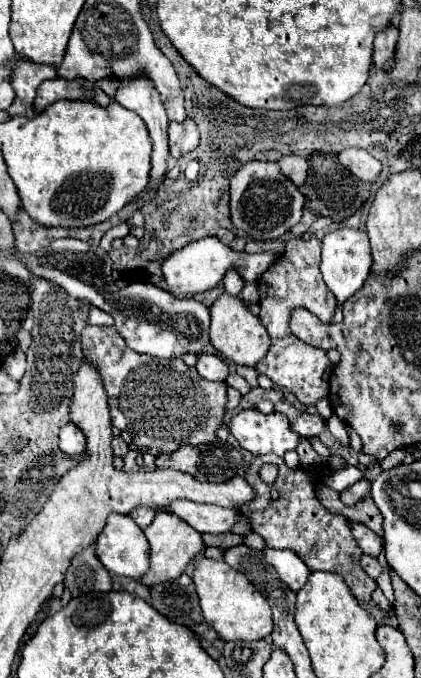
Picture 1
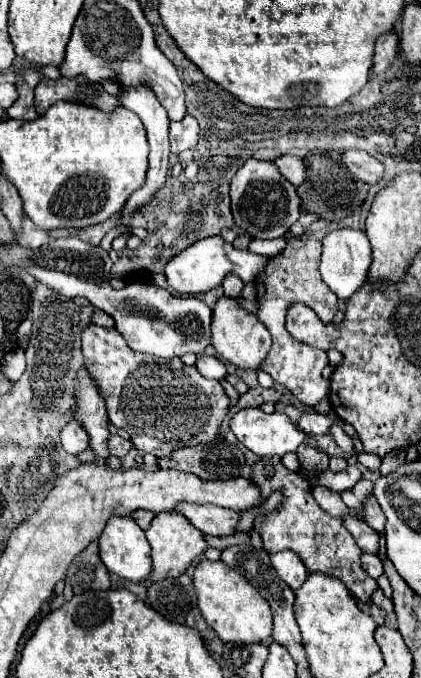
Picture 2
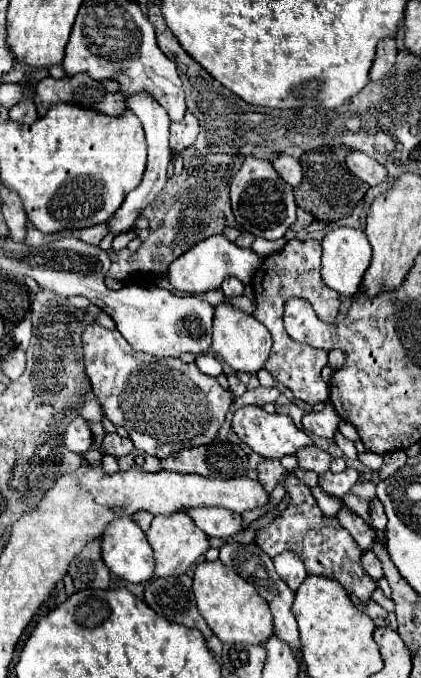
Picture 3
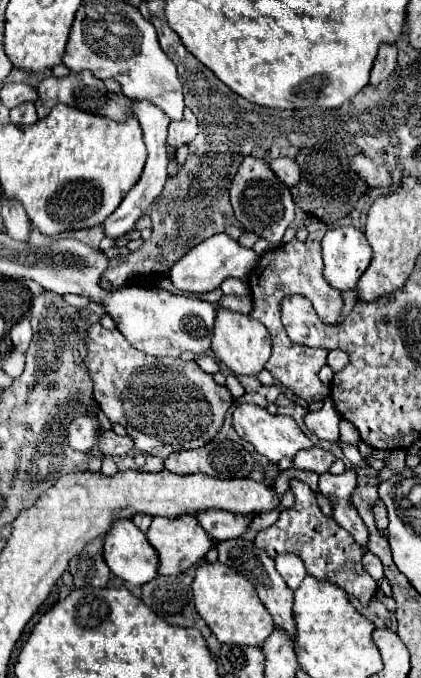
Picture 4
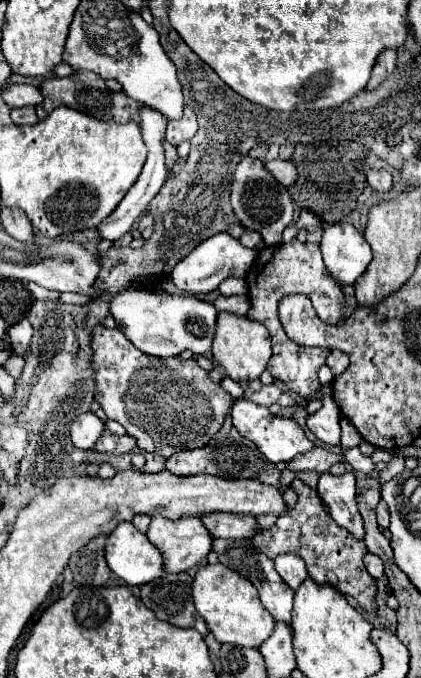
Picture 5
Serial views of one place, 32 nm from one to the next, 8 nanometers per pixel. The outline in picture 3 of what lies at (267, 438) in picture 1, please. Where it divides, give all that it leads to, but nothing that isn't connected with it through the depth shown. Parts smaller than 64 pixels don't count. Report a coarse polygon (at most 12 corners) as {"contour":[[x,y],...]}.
{"contour":[[244,406],[232,430],[264,458],[314,444],[292,418]]}

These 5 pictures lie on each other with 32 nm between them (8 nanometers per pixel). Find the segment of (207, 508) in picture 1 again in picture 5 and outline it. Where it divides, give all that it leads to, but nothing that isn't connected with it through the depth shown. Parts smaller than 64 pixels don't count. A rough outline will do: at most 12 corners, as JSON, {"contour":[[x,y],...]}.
{"contour":[[226,512],[200,516],[212,538],[248,540],[254,516]]}

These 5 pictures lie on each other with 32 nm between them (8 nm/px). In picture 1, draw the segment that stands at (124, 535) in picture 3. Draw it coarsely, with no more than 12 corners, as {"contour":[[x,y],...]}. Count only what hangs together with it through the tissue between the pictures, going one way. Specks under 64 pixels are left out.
{"contour":[[110,514],[94,546],[108,572],[138,580],[150,546],[130,516]]}

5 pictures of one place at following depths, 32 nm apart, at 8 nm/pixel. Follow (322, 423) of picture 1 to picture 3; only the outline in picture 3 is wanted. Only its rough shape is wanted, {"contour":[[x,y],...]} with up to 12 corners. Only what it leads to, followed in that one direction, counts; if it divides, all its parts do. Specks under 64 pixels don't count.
{"contour":[[330,402],[322,412],[302,416],[302,428],[334,438],[340,416]]}

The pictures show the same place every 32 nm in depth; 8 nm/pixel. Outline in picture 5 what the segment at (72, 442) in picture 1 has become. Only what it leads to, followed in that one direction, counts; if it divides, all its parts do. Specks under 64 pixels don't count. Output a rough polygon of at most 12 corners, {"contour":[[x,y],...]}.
{"contour":[[92,412],[72,422],[70,440],[76,448],[90,450],[104,432]]}

